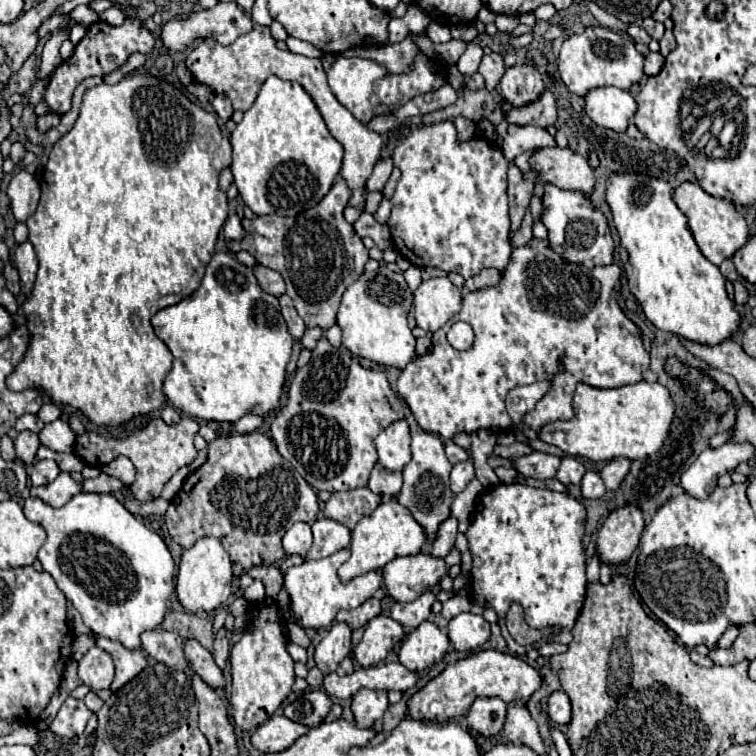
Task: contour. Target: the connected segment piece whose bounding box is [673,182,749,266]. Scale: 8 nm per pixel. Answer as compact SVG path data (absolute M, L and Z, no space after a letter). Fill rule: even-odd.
M683 182L681 186L677 186L673 190L673 200L679 206L679 210L689 218L693 238L709 262L719 266L725 258L731 258L747 242L747 222L737 212L737 208L727 200L707 194L697 182Z

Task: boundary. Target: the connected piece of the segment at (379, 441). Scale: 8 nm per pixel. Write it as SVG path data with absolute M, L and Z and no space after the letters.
M405 420L393 422L375 438L379 464L387 470L403 470L403 466L411 460L409 444L409 424Z

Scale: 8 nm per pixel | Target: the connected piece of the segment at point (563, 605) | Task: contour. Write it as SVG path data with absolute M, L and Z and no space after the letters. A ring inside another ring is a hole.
M499 484L495 488L489 488L481 494L475 514L471 520L469 530L465 532L473 556L473 568L471 568L471 600L477 602L483 608L493 608L499 616L499 626L503 632L503 638L507 640L509 652L517 656L525 656L529 648L539 649L547 642L571 642L571 628L581 612L583 600L585 600L585 548L581 544L585 534L585 508L579 500L571 498L565 492L553 492L553 490L539 490L525 484ZM513 602L519 602L525 608L525 622L529 628L557 628L559 632L551 634L551 637L534 643L529 648L519 646L511 634L505 628L505 614Z

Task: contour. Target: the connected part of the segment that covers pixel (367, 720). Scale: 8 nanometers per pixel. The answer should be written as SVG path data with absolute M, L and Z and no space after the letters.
M361 690L353 696L351 712L353 720L359 728L371 728L375 722L379 722L387 710L387 694L385 692L371 692L371 690Z

